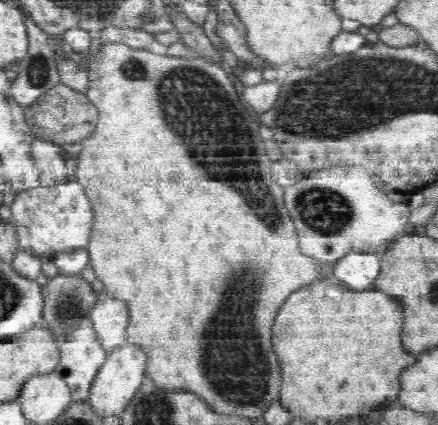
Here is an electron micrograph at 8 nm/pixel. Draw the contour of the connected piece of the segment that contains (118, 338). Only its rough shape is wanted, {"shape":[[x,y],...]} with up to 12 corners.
{"shape":[[109,297],[92,309],[96,339],[108,352],[126,343],[126,303]]}

